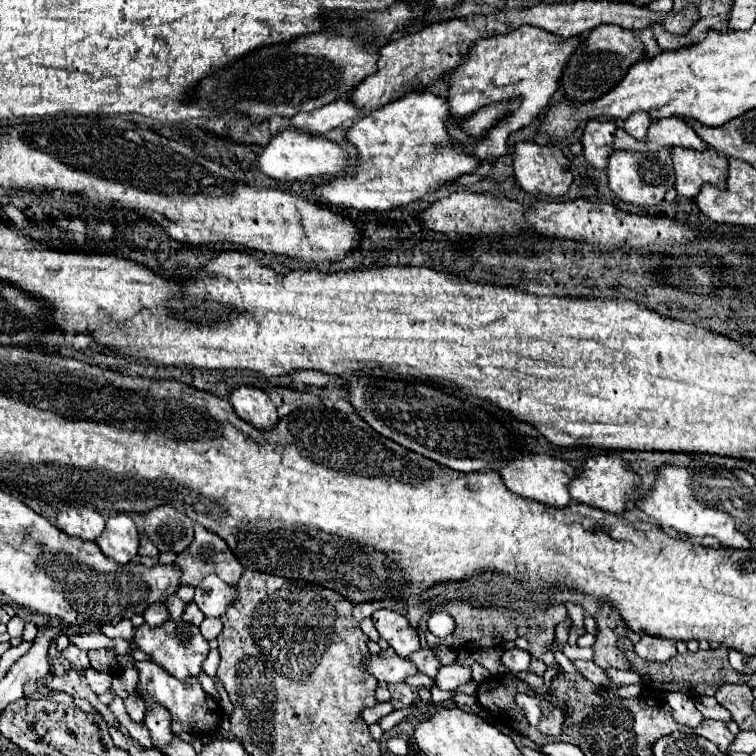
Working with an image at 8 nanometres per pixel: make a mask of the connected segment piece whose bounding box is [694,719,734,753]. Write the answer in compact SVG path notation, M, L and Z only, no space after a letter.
M706 719L704 723L700 723L694 729L694 733L700 735L700 737L706 737L712 743L716 743L722 753L728 753L728 747L734 739L734 735L728 731L728 727L722 721L712 721L712 719Z

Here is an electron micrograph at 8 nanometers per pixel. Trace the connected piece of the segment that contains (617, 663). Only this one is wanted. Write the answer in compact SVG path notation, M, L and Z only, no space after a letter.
M598 611L596 613L598 623L598 637L592 645L594 649L594 663L602 669L632 669L630 661L624 657L622 649L618 647L618 637L636 637L636 633L628 631L620 615L610 611Z

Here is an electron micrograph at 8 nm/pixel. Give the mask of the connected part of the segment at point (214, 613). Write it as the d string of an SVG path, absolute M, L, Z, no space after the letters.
M208 575L196 587L194 603L206 617L222 617L226 609L236 603L236 597L238 597L236 585L228 585L216 575Z

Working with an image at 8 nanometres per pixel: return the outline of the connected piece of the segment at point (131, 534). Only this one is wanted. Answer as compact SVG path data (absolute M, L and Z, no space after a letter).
M120 513L108 517L106 527L96 543L106 557L116 561L118 565L124 565L138 555L140 533L136 529L136 523L128 515Z

